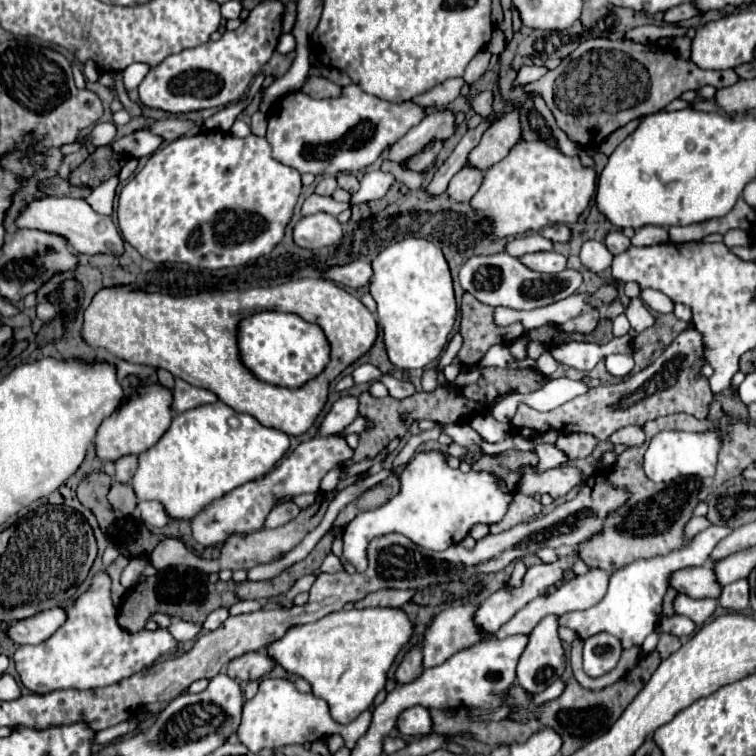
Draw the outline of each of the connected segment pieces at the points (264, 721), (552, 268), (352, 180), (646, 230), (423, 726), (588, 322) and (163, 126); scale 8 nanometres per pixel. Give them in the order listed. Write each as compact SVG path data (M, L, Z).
M268 677L260 681L258 693L246 701L242 711L242 723L238 727L238 737L254 753L260 753L262 749L280 749L284 745L294 745L294 743L302 745L306 741L314 743L334 733L342 735L348 749L354 749L360 737L366 735L370 723L372 723L372 711L364 711L348 725L336 723L328 713L328 703L324 699L312 693L300 693L296 685L288 679Z
M538 251L538 253L528 253L522 255L520 261L534 269L534 271L542 271L542 273L560 273L566 269L566 257L562 253L556 251Z
M338 173L336 179L338 179L338 187L346 189L348 193L356 193L360 189L360 183L352 173Z
M644 225L636 229L634 237L630 239L632 245L656 245L666 241L666 229L664 227L654 227L654 225Z
M422 705L410 707L410 709L406 709L398 717L396 727L406 737L424 737L424 735L430 735L432 733L432 717L430 717L430 711L426 707L422 707Z
M590 307L578 319L570 319L564 325L560 325L560 329L566 333L592 333L596 329L598 321L600 321L600 311Z
M164 119L164 121L156 121L156 123L148 125L148 129L154 135L162 137L168 143L178 139L178 137L182 137L182 135L186 135L190 127L192 127L192 123L190 121L182 121L182 119Z

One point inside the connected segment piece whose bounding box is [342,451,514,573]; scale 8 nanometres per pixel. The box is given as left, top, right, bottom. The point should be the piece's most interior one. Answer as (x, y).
(436, 506)

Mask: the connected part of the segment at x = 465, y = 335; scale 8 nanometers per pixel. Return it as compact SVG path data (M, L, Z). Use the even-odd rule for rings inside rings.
M464 293L462 297L462 347L458 359L462 365L474 365L492 345L508 345L522 335L522 323L500 327L494 323L494 307L480 303L474 295Z

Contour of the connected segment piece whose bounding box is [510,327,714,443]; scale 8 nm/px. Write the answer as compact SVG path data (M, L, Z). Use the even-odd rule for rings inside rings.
M694 327L686 329L654 363L650 363L640 373L628 375L620 383L592 387L588 393L574 397L568 403L546 413L540 413L528 405L518 405L518 411L510 421L512 429L520 435L534 437L546 433L548 429L562 433L594 433L594 437L604 443L606 439L610 439L612 433L626 425L642 427L646 421L672 413L688 413L698 419L704 419L714 401L708 379L700 373L702 365L706 363L704 351L706 345L702 341L702 333L698 333Z

